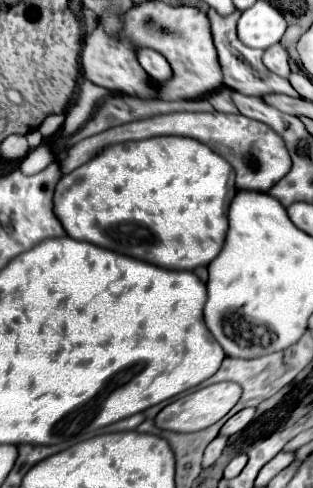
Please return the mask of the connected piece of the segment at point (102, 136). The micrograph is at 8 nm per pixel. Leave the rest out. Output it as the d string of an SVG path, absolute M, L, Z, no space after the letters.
M168 113L168 115L156 115L150 119L142 121L132 121L126 125L112 127L108 131L102 131L94 137L88 137L80 143L76 143L70 151L68 157L60 163L62 173L70 173L78 169L80 165L88 163L92 157L96 157L102 149L114 145L114 143L124 143L124 141L136 141L136 139L148 139L156 135L182 135L196 139L204 145L208 145L214 153L224 157L236 171L236 187L238 189L250 189L250 191L262 191L266 193L270 187L274 187L288 171L290 171L290 155L286 151L286 145L280 135L276 135L268 125L248 119L244 115L230 115L230 113Z

